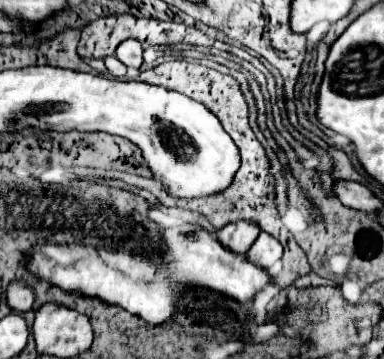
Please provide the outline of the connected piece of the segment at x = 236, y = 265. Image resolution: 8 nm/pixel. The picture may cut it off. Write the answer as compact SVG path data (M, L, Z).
M184 224L164 228L162 236L164 240L160 246L166 250L164 258L130 256L124 250L114 252L108 248L88 248L84 244L44 244L36 246L28 254L28 270L66 292L96 296L108 304L120 304L124 310L150 324L162 324L170 320L176 300L192 286L212 288L242 304L250 304L254 294L270 282L270 276L262 268L250 264L244 254L226 250L210 232L202 230L200 226Z

